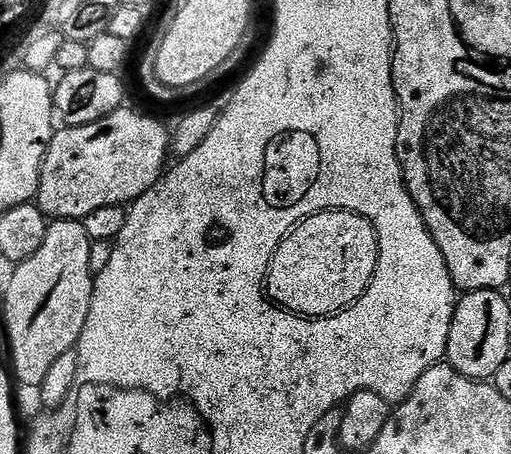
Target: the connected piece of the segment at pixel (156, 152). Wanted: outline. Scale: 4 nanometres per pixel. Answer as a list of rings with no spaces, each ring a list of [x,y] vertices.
[[[121,106],[98,122],[86,126],[61,127],[53,135],[46,158],[42,162],[40,181],[34,203],[52,220],[79,220],[103,207],[128,206],[165,175],[164,163],[170,160],[170,132],[152,116],[143,116],[129,106]]]

